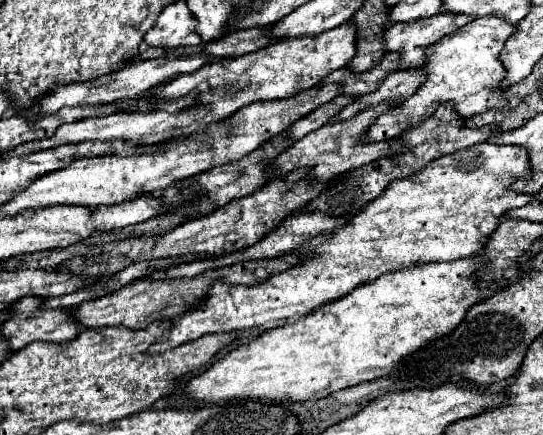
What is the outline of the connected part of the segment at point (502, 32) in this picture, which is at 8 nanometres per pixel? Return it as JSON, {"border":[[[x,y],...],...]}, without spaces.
{"border":[[[485,16],[477,18],[471,24],[463,26],[459,32],[449,34],[441,42],[427,48],[427,60],[423,70],[427,72],[427,82],[403,104],[391,108],[383,116],[375,120],[371,130],[367,132],[367,140],[393,140],[401,136],[413,124],[433,116],[433,110],[443,102],[453,102],[457,114],[463,118],[487,112],[491,108],[503,108],[507,98],[503,96],[501,82],[505,80],[505,68],[499,60],[499,54],[505,46],[505,40],[515,32],[515,24],[507,24],[507,20]]]}

